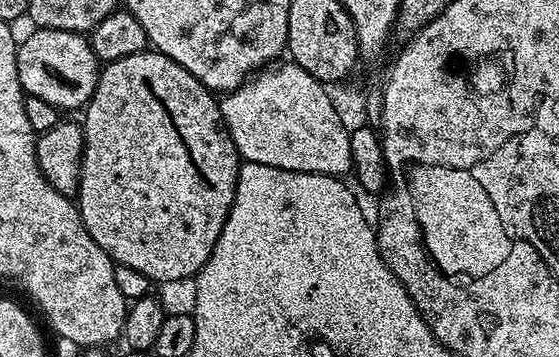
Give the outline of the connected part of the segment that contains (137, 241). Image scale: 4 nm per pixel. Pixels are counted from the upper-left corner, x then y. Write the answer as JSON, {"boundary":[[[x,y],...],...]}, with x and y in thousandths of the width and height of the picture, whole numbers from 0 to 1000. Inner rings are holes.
{"boundary":[[[263,134],[242,157],[220,157],[220,168],[186,176],[184,193],[174,210],[170,258],[159,272],[148,317],[152,423],[145,440],[145,513],[134,546],[134,574],[145,594],[145,613],[163,672],[170,672],[170,683],[177,683],[177,695],[184,695],[184,706],[191,706],[208,742],[242,751],[242,762],[256,762],[256,773],[263,773],[275,793],[343,782],[367,748],[392,672],[392,650],[399,644],[399,627],[420,560],[424,487],[435,451],[413,392],[410,361],[403,356],[395,291],[383,255],[372,252],[354,218],[335,202],[335,190],[313,179],[313,168],[306,168],[297,151],[283,151],[279,140]]]}

